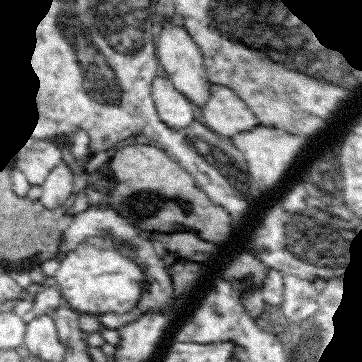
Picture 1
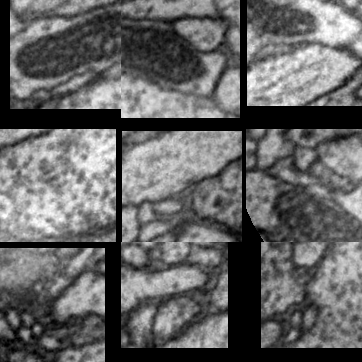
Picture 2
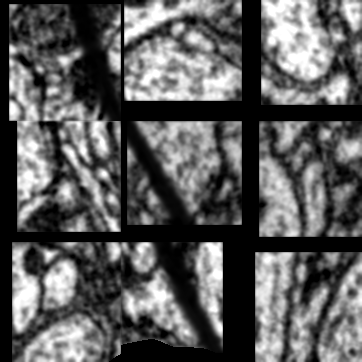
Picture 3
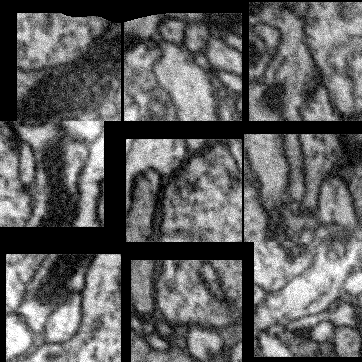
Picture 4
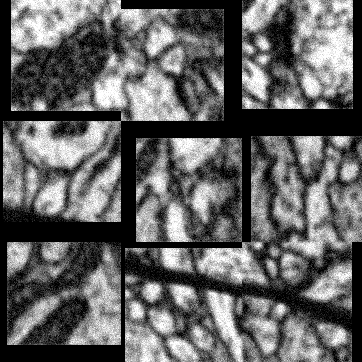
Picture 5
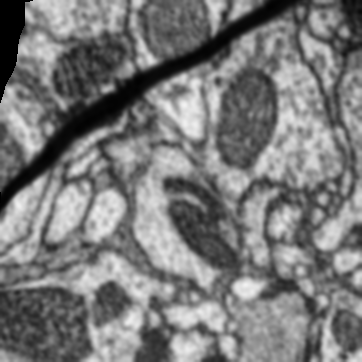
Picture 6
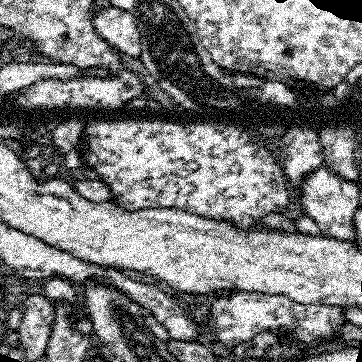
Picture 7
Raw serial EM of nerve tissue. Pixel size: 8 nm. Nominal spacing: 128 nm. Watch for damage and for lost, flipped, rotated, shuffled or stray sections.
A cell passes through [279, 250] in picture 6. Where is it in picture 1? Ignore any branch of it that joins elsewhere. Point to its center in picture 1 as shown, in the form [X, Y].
[45, 302]

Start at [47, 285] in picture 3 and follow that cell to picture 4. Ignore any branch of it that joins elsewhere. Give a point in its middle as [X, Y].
[63, 324]

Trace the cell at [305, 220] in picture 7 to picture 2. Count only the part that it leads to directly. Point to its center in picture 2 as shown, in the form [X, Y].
[146, 213]

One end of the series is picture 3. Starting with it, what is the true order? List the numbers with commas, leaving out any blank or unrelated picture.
3, 7, 2, 4, 5, 1, 6

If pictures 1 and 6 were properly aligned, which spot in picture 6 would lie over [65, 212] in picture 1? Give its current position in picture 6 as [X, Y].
[241, 290]

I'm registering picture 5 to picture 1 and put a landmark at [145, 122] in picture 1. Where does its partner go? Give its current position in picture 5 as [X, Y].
[93, 249]

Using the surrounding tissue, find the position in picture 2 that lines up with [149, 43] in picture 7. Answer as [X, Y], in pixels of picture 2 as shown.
[183, 43]

